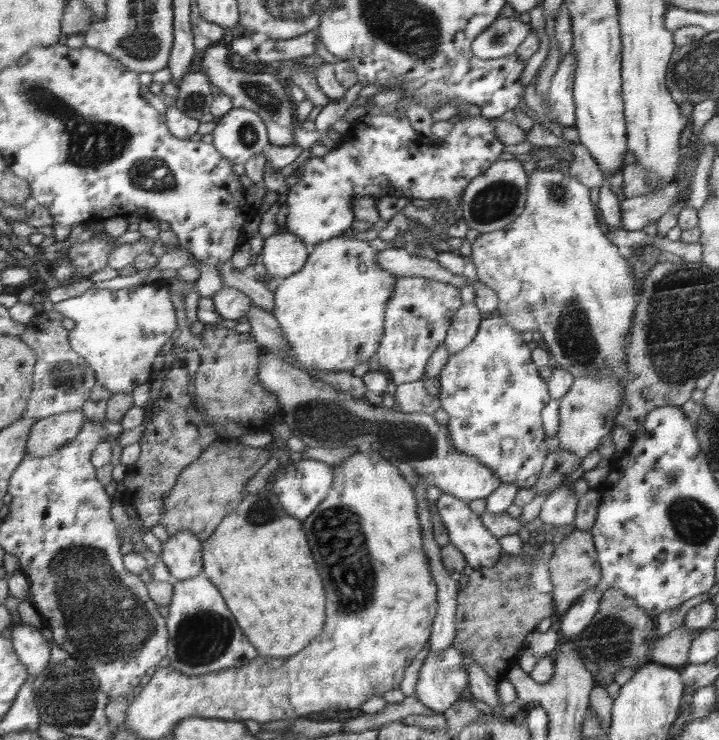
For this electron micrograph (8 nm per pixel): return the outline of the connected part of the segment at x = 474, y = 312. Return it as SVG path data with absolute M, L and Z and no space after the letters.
M475 302L464 304L451 320L448 327L447 336L443 343L448 350L449 356L463 350L476 337L476 333L482 323L482 316Z

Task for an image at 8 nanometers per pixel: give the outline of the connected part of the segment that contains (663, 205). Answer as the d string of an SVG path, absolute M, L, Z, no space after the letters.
M676 180L653 195L642 195L621 201L621 226L626 230L641 230L645 226L659 220L671 209L673 203L680 197L681 188Z

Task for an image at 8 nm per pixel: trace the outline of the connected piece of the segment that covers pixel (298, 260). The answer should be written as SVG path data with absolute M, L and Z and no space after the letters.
M278 231L265 239L260 262L267 270L267 278L291 277L303 268L312 249L299 235Z

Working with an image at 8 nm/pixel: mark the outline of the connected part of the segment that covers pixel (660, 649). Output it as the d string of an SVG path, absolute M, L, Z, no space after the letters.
M684 627L670 631L659 637L651 648L650 662L656 662L669 667L685 666L687 664L691 642L695 635Z

